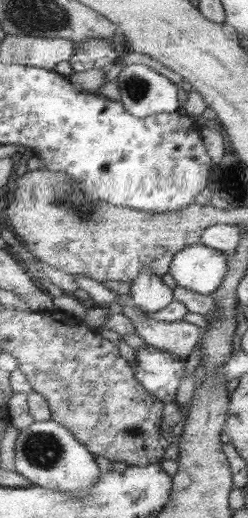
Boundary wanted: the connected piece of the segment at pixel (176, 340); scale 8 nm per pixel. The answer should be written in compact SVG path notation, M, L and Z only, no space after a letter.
M133 293L118 295L118 304L123 306L123 313L134 322L138 334L151 346L165 349L165 353L175 353L189 359L197 345L202 343L204 333L199 325L187 321L158 321L157 316L143 310L134 303Z

